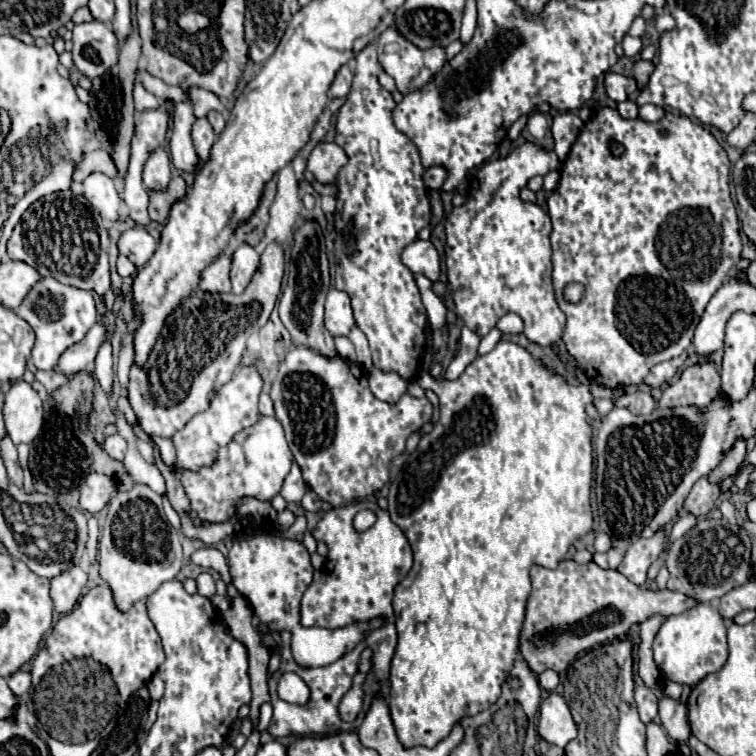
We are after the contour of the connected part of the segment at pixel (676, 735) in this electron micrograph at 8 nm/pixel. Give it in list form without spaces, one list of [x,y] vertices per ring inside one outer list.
[[[662,698],[658,702],[658,710],[660,710],[660,720],[662,720],[664,730],[676,740],[676,744],[686,742],[690,738],[686,706],[680,700]]]

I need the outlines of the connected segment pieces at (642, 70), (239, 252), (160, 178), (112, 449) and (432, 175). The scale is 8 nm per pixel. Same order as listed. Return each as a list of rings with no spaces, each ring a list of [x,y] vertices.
[[[638,60],[634,64],[634,78],[636,78],[640,90],[644,90],[644,86],[648,84],[648,78],[650,78],[652,70],[654,70],[654,64],[648,62],[648,60]]]
[[[240,244],[234,252],[232,252],[232,268],[230,268],[230,282],[232,282],[232,292],[234,294],[242,294],[244,288],[248,286],[250,278],[254,276],[254,272],[258,270],[258,262],[260,256],[256,254],[256,250],[248,244]]]
[[[164,148],[152,150],[148,156],[148,162],[144,162],[142,170],[142,180],[148,190],[164,190],[172,178],[172,168],[170,168],[170,158]]]
[[[112,434],[106,438],[104,442],[104,450],[108,456],[112,456],[114,460],[124,460],[126,454],[126,440],[120,434]]]
[[[432,166],[426,170],[424,174],[424,184],[432,190],[440,190],[442,184],[444,184],[444,178],[446,178],[446,170],[444,166]]]

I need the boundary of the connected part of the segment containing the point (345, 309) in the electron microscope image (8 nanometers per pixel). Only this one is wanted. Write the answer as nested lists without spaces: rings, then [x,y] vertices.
[[[330,288],[326,298],[326,312],[324,312],[324,326],[332,336],[348,336],[354,326],[352,306],[346,292]]]

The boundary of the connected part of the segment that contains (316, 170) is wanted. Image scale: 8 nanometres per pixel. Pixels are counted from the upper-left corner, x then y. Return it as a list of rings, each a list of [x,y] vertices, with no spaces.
[[[318,142],[312,154],[308,156],[308,170],[314,174],[314,178],[322,184],[330,184],[336,180],[338,170],[346,164],[344,150],[334,142]]]

